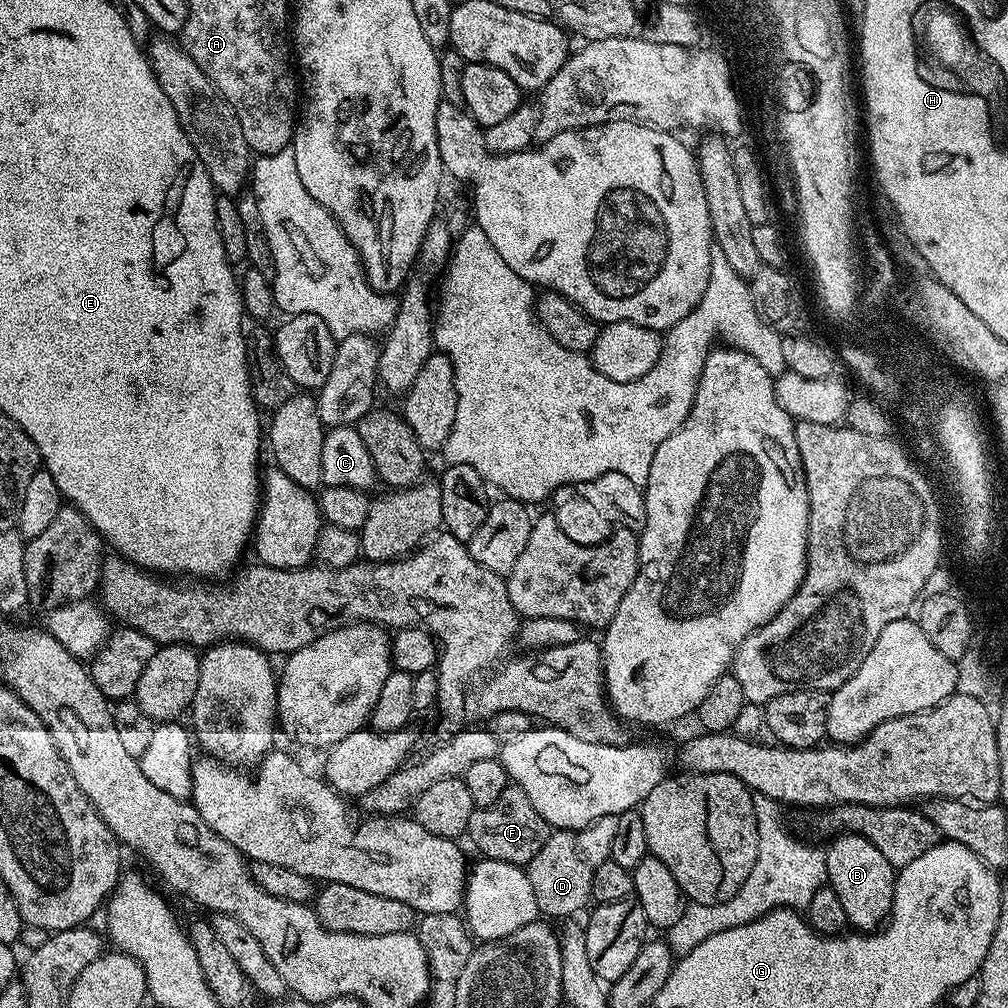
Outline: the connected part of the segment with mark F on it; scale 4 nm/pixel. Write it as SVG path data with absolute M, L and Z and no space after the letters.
M510 786L502 790L494 806L477 808L470 814L466 836L472 839L481 857L527 866L534 854L542 850L542 842L546 842L549 831L549 824L542 818L542 814L538 814L538 810L534 810L530 798L526 798L521 788Z

